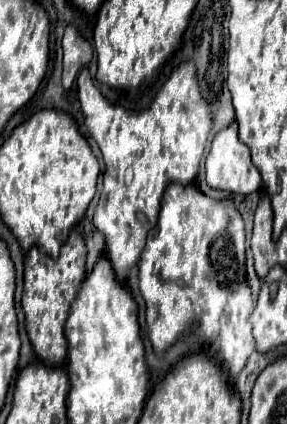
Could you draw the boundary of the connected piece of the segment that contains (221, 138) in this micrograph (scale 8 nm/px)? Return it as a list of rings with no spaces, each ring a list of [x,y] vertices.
[[[235,122],[229,124],[227,128],[223,128],[213,138],[211,150],[209,150],[207,160],[205,160],[205,168],[207,168],[207,184],[211,188],[225,190],[231,194],[251,194],[251,192],[257,192],[263,184],[259,170],[251,162],[249,148],[243,142],[239,142],[239,138],[237,138],[237,124]]]

